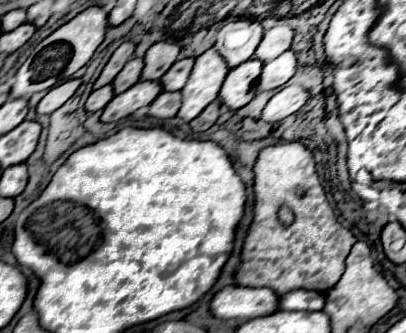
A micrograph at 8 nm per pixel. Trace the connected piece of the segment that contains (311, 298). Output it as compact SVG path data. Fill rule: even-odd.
M294 290L294 292L288 292L280 298L280 308L282 310L314 312L314 310L322 310L324 304L326 304L326 294L306 292L306 290Z

